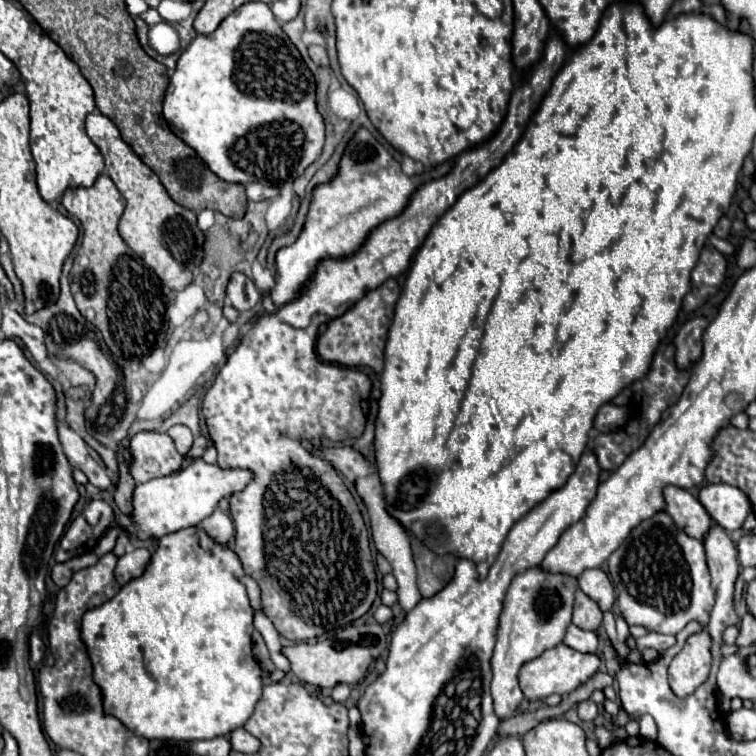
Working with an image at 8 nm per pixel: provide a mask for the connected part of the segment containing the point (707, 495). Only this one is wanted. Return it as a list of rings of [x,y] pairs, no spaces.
[[[705,484],[699,492],[699,502],[727,532],[739,530],[751,510],[749,498],[729,484]]]

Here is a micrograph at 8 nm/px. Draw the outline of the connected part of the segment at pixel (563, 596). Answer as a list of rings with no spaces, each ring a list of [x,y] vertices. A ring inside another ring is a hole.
[[[541,566],[529,568],[513,578],[505,596],[503,612],[499,618],[497,644],[491,658],[493,710],[501,720],[513,716],[519,702],[523,700],[521,688],[517,684],[519,668],[525,662],[541,656],[545,650],[555,648],[557,644],[563,642],[567,626],[571,624],[571,612],[577,590],[579,590],[579,582],[575,576],[553,574],[543,570]]]

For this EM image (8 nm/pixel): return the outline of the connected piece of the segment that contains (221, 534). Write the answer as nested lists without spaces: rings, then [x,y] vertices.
[[[217,508],[217,512],[213,512],[209,518],[205,518],[205,520],[201,522],[201,528],[203,528],[215,542],[219,542],[221,546],[227,546],[229,540],[233,538],[233,534],[235,534],[235,528],[233,528],[231,518],[229,518],[227,514],[223,514],[219,508]]]

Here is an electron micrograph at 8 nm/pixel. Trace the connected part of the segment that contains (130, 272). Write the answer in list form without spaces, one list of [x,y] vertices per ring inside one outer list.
[[[101,174],[95,180],[95,184],[89,188],[83,188],[83,186],[81,188],[69,188],[63,194],[63,206],[67,208],[67,212],[75,214],[81,220],[81,226],[85,232],[81,250],[77,252],[77,256],[73,260],[73,268],[71,268],[71,292],[73,292],[73,298],[77,302],[77,308],[93,326],[97,326],[101,330],[103,340],[109,346],[115,364],[121,370],[127,370],[127,368],[135,370],[143,362],[143,358],[149,356],[155,348],[165,346],[169,322],[165,316],[167,296],[163,294],[161,280],[157,278],[157,274],[149,266],[145,266],[145,262],[121,238],[117,224],[119,224],[119,218],[125,210],[125,200],[107,174]]]

